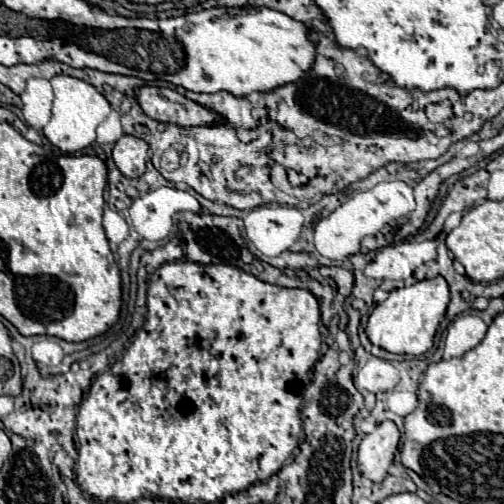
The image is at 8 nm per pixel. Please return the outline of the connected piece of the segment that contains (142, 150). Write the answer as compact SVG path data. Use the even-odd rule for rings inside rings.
M122 135L120 141L114 147L114 161L116 167L126 175L126 177L140 177L146 171L146 161L148 161L148 143L144 139L132 137L132 135Z

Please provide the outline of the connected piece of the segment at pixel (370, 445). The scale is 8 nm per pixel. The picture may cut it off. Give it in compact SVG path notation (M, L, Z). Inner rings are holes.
M384 421L374 433L366 435L358 447L358 469L372 483L384 481L398 449L400 431L392 421Z

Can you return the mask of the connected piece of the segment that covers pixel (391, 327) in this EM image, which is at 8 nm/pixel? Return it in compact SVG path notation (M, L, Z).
M434 277L426 281L418 281L416 285L402 287L390 291L388 299L378 303L370 313L366 335L372 345L386 349L388 353L400 355L424 355L434 345L434 335L438 331L440 321L446 315L446 307L450 301L448 283L444 277Z

